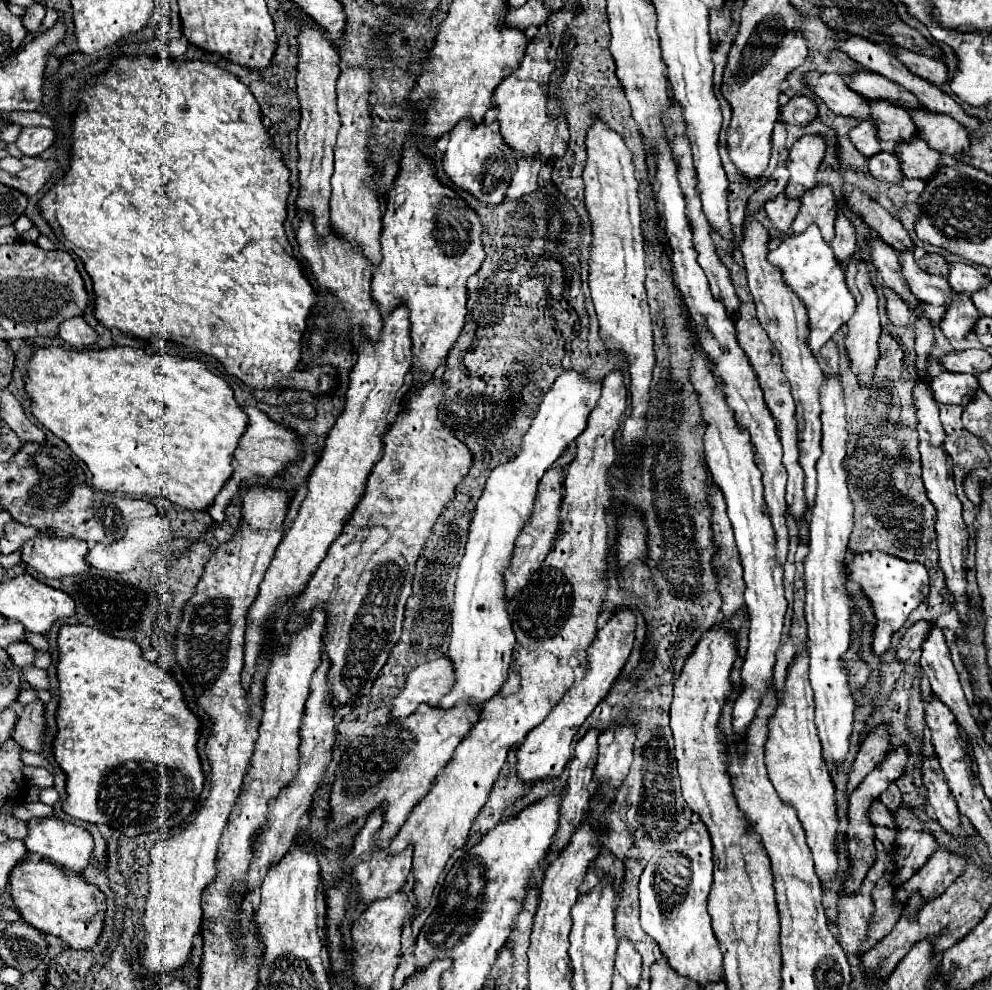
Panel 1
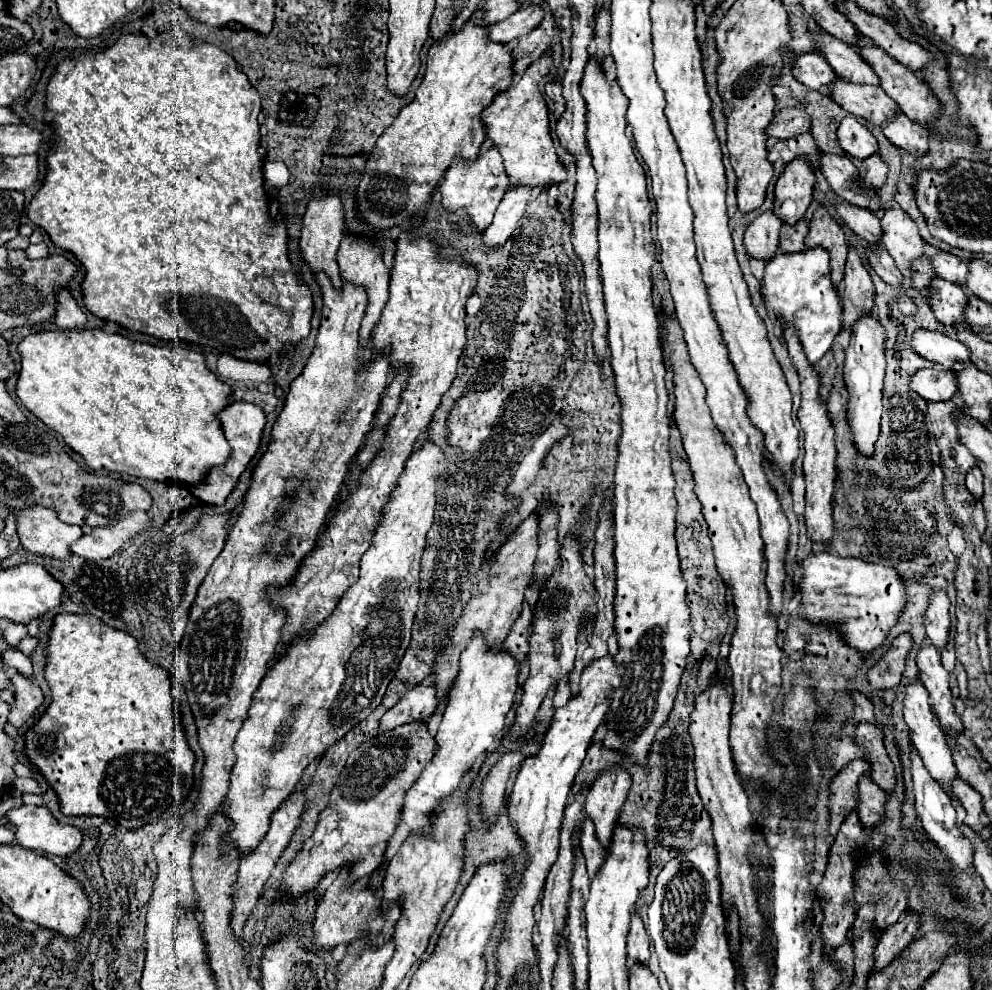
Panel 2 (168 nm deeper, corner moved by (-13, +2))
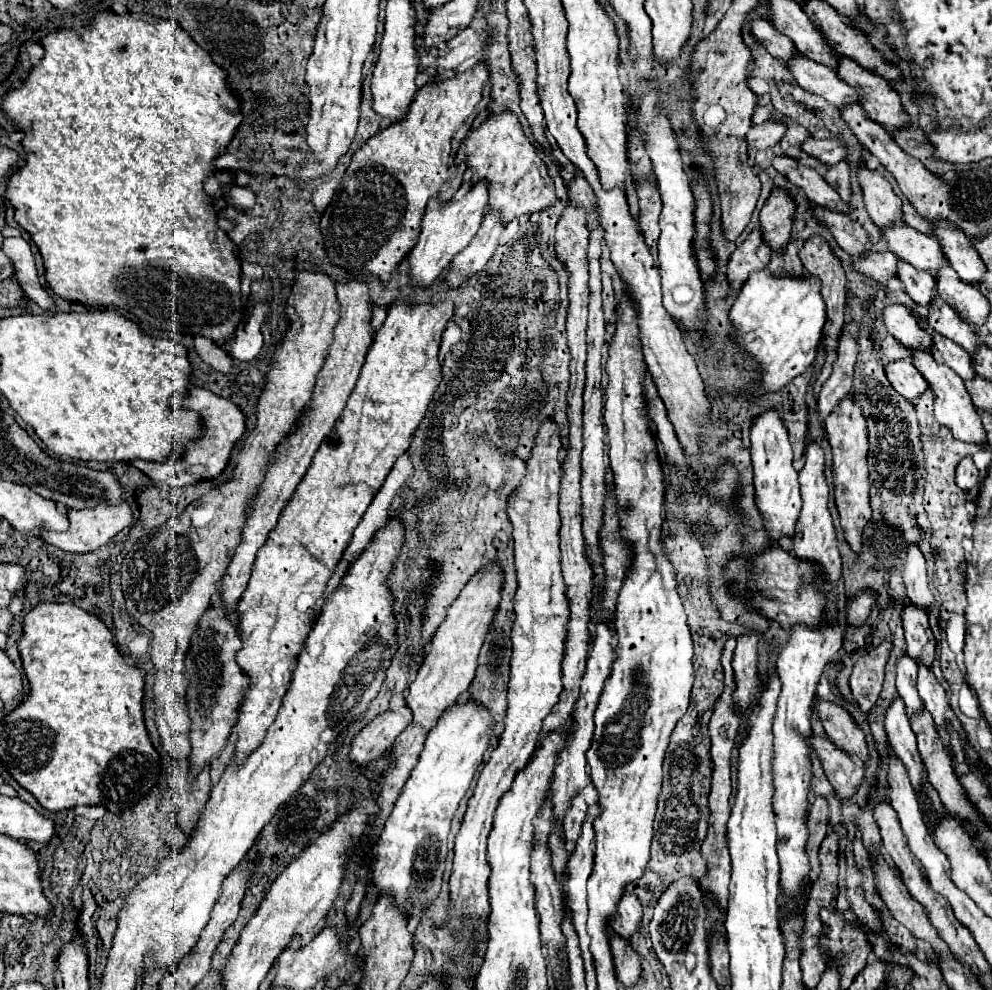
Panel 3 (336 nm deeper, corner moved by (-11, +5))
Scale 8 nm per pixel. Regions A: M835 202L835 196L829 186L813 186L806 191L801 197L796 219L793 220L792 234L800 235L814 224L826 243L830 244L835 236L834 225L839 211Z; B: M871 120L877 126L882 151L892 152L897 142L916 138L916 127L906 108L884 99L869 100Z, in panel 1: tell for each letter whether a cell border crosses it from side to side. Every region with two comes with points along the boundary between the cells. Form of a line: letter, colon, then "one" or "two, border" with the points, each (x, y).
A: one
B: one

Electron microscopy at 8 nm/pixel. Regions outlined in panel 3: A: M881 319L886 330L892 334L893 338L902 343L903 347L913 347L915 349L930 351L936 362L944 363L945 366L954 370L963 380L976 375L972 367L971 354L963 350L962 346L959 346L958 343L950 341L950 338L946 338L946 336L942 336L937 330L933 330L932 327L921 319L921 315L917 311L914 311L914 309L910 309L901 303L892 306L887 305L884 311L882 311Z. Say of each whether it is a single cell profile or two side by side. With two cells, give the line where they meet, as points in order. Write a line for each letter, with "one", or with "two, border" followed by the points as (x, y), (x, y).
A: two, border (911, 309), (910, 314), (929, 335), (930, 350)

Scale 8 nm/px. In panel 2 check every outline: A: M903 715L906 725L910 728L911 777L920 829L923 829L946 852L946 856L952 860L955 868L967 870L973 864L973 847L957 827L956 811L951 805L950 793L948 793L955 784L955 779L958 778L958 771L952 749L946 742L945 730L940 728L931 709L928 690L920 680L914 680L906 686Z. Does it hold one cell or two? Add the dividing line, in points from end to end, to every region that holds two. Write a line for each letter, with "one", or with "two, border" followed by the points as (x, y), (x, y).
A: two, border (912, 747), (916, 750), (925, 769), (933, 779), (948, 791)

